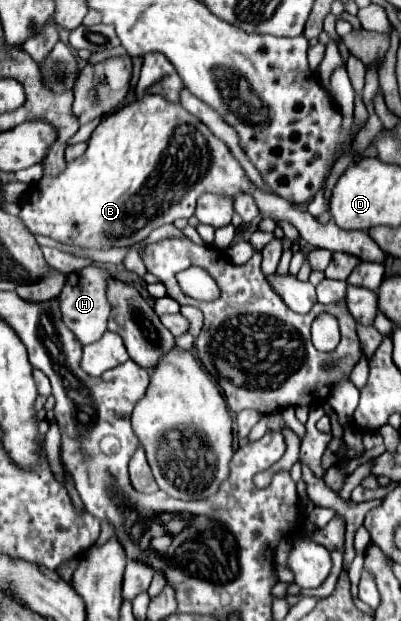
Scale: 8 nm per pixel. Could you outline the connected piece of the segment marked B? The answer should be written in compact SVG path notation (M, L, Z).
M145 94L141 100L135 100L117 112L109 114L89 136L87 150L77 160L69 162L63 174L55 178L41 178L27 200L21 206L19 218L27 224L31 234L43 234L49 238L55 238L63 244L77 244L85 248L121 248L121 246L133 246L149 236L151 230L171 224L179 218L191 218L195 212L195 202L201 194L213 192L217 196L229 196L235 198L237 194L249 194L253 196L259 212L263 216L271 216L275 222L289 222L295 226L301 234L301 238L311 244L313 248L325 248L331 252L345 252L351 256L357 256L359 260L367 262L385 262L385 252L371 240L371 236L363 230L343 230L333 220L327 224L321 224L317 218L313 218L309 212L303 212L299 206L291 204L289 200L271 194L267 190L261 190L255 186L237 158L231 154L231 150L213 136L213 132L195 116L191 116L181 104L169 102L161 94Z

